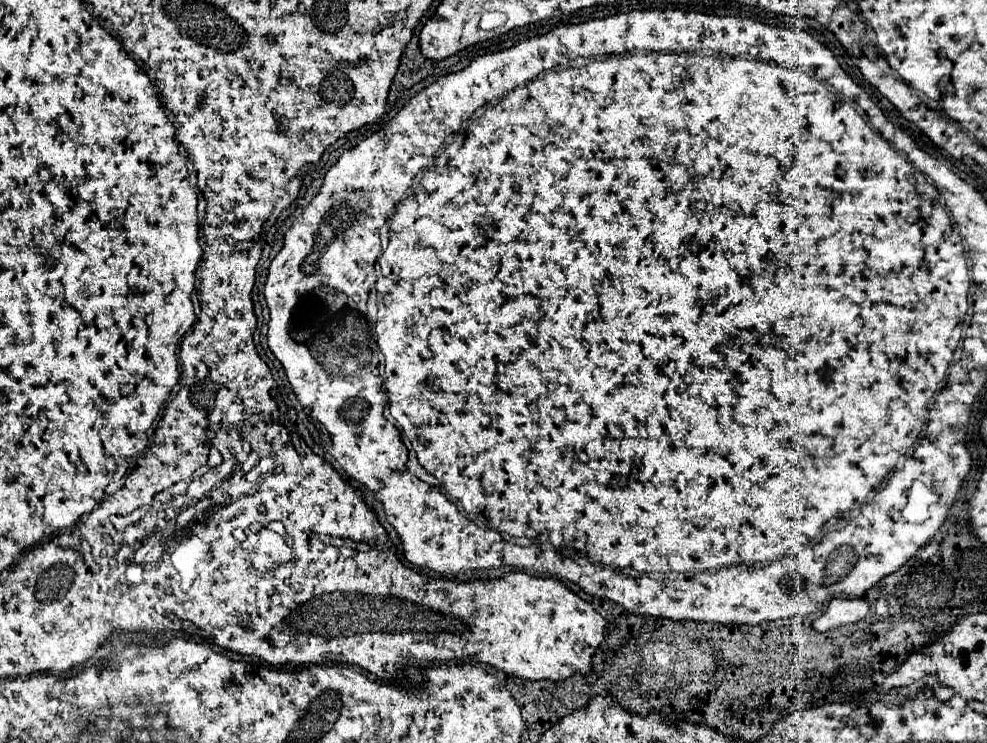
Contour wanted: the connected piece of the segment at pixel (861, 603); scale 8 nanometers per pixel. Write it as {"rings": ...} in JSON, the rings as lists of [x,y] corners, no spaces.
{"rings":[[[854,597],[854,599],[832,599],[828,609],[812,621],[812,629],[814,631],[830,631],[842,625],[850,625],[850,623],[858,623],[860,619],[864,619],[864,615],[868,613],[868,601],[862,597]]]}

